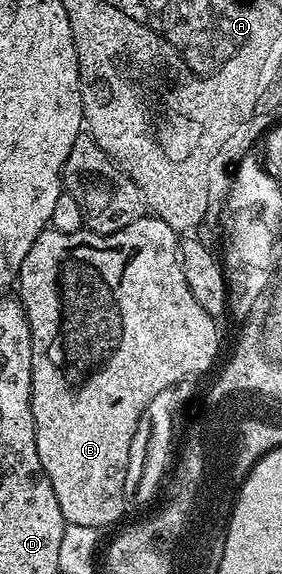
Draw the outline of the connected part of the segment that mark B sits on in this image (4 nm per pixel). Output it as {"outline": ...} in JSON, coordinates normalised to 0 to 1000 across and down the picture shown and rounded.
{"outline":[[[507,376],[454,397],[426,397],[426,404],[394,408],[333,408],[301,397],[270,404],[213,404],[167,397],[128,411],[99,446],[85,446],[85,460],[71,460],[71,474],[57,486],[57,517],[78,528],[99,571],[113,585],[113,690],[106,709],[121,726],[128,753],[128,787],[142,794],[149,819],[184,843],[184,857],[199,857],[199,873],[213,876],[213,892],[241,904],[245,913],[298,913],[337,920],[401,918],[404,882],[433,882],[433,857],[404,854],[404,777],[433,787],[433,770],[461,770],[461,735],[447,725],[461,718],[493,718],[496,704],[511,704],[525,688],[546,686],[546,678],[571,676],[582,662],[599,662],[617,672],[645,669],[656,659],[684,652],[716,652],[773,624],[773,568],[766,554],[709,537],[667,490],[656,488],[645,453],[635,448],[635,409],[582,383],[543,376]]]}

